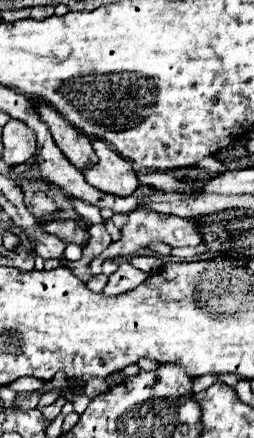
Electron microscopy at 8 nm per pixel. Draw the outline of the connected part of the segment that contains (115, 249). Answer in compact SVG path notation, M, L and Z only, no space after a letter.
M140 208L140 210L134 210L130 212L128 216L128 224L122 228L122 238L118 242L112 242L100 256L96 256L90 264L90 270L92 274L100 274L102 268L100 264L104 260L116 260L116 258L132 258L138 254L138 250L146 248L150 242L164 242L168 246L196 246L202 242L200 234L198 234L198 228L196 228L196 222L194 220L188 220L188 218L178 218L178 216L166 216L166 214L160 214L160 212L154 212L154 210L146 210L146 208Z

